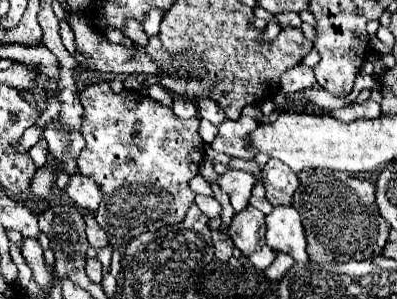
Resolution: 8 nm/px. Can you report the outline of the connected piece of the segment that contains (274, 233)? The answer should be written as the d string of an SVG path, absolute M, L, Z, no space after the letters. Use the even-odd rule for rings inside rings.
M275 207L273 213L265 217L265 223L265 239L269 247L289 253L297 263L311 263L307 253L305 227L301 225L301 215L295 207Z

